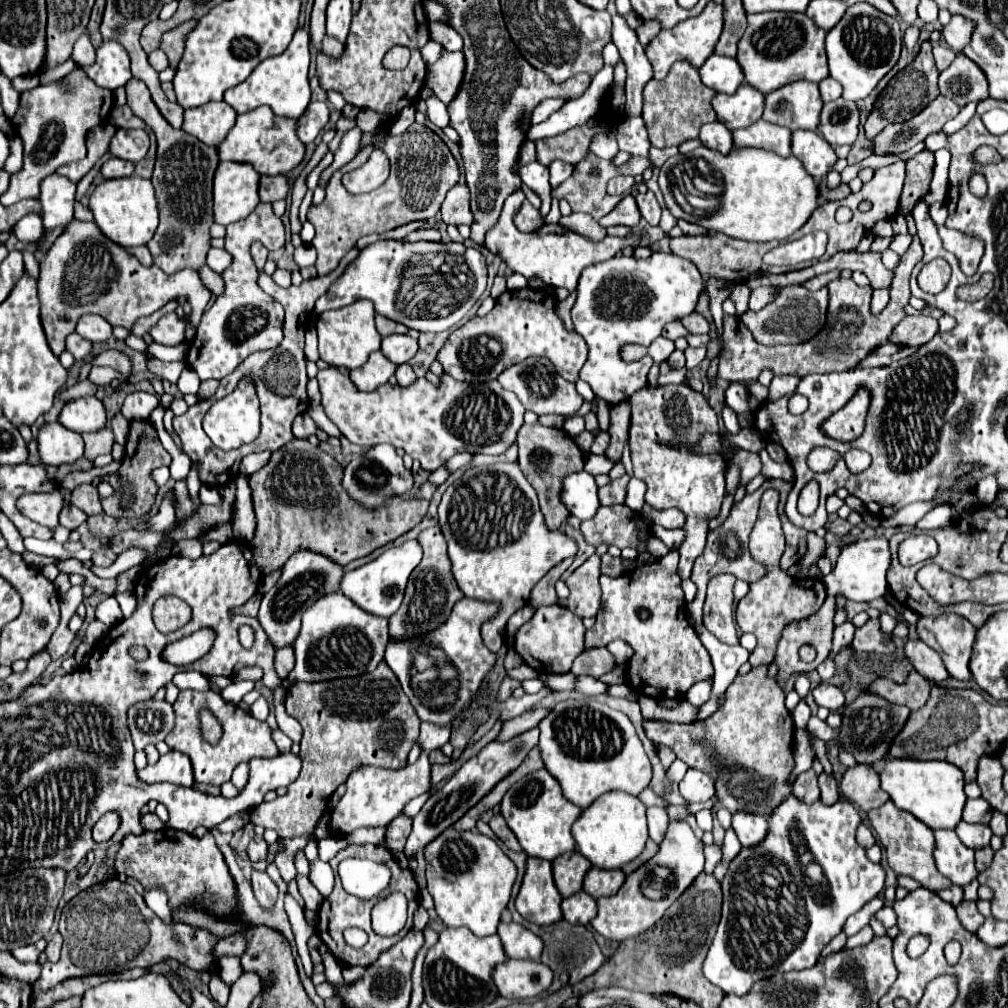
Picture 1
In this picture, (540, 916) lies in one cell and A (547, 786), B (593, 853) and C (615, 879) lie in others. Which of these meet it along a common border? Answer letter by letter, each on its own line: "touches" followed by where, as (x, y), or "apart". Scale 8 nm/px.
A: touches (540, 858)
B: apart
C: apart

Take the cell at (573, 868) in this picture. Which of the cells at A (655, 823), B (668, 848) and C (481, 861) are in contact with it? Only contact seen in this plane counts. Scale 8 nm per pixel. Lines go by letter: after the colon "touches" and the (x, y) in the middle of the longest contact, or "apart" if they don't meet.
A: apart
B: apart
C: apart

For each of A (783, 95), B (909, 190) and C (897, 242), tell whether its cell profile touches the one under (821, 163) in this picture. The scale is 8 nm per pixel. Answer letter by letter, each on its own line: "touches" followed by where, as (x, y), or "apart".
A: touches (804, 129)
B: apart
C: apart

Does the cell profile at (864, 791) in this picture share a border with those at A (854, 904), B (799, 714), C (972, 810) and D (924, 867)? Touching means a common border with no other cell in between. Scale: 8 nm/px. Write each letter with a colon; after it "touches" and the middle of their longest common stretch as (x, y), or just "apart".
A: touches (852, 804)
B: apart
C: apart
D: touches (878, 807)

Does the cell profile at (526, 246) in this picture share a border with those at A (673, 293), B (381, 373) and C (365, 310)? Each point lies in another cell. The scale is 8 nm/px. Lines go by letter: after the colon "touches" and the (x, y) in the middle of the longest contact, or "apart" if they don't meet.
A: touches (590, 265)
B: apart
C: apart

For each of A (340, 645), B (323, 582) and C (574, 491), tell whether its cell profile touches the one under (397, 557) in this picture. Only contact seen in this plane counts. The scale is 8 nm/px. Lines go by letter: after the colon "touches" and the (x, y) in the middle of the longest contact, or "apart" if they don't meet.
A: touches (361, 607)
B: touches (341, 582)
C: apart

